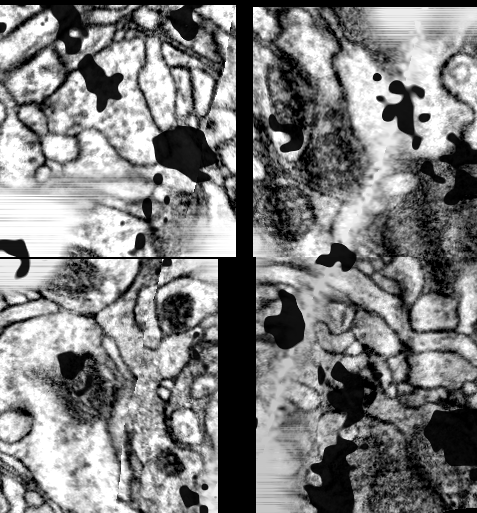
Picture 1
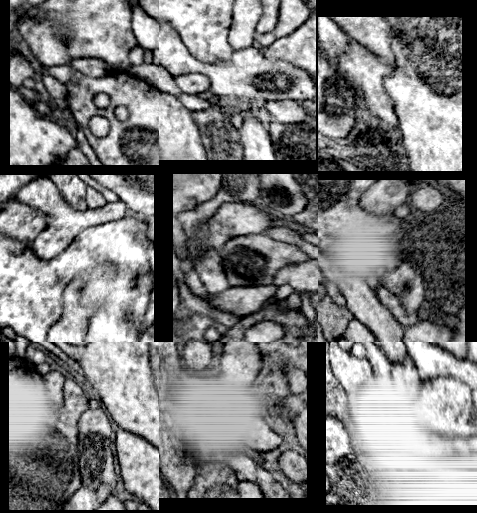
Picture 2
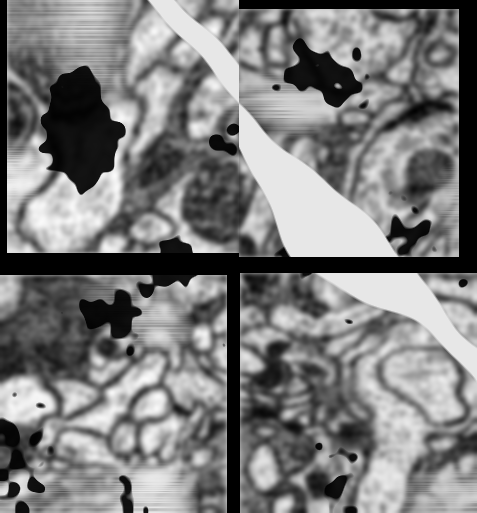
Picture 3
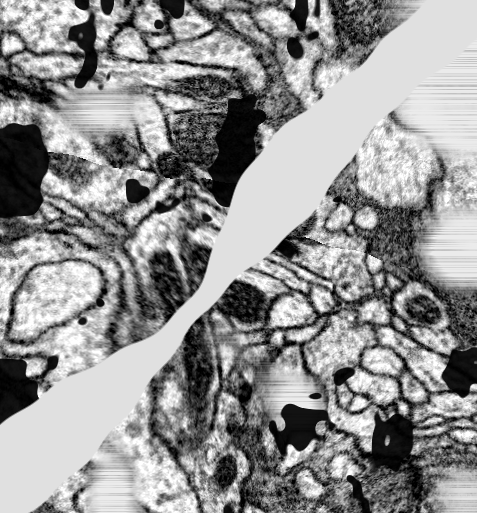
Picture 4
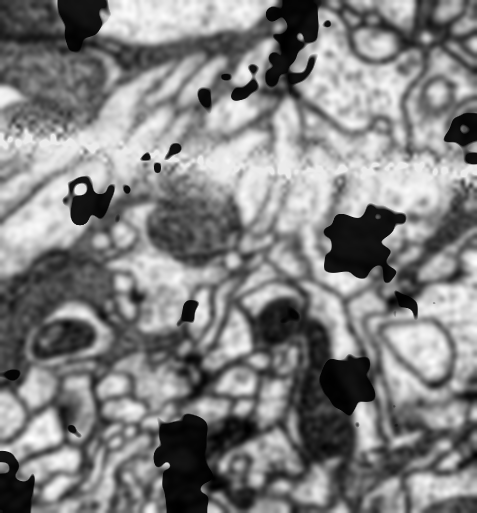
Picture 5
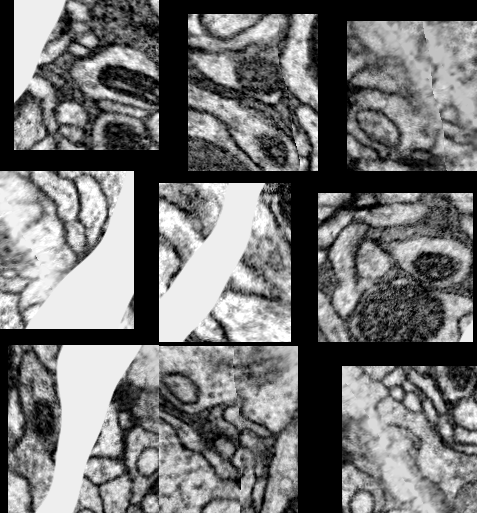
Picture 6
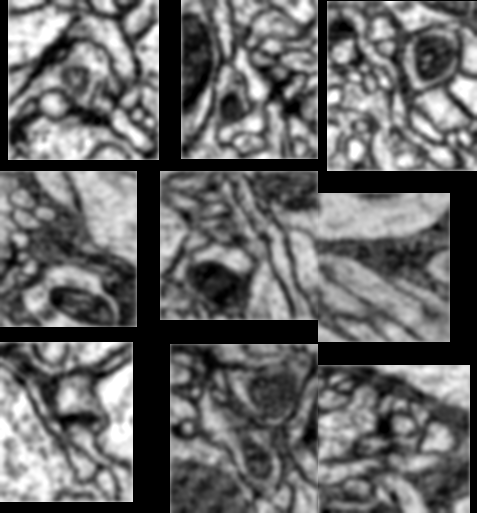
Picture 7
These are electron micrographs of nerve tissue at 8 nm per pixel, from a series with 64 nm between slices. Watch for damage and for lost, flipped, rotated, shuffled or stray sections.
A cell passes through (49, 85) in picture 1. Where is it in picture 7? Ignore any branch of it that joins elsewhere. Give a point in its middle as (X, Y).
(328, 400)

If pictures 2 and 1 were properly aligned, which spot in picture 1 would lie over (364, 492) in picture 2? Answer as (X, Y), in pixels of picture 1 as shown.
(366, 465)

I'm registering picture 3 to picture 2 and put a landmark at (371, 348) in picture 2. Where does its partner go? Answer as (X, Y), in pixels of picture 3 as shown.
(160, 431)

